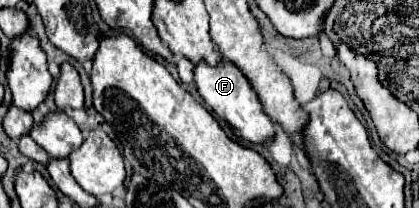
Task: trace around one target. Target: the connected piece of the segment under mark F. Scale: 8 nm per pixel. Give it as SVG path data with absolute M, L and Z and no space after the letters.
M204 60L194 64L194 84L202 100L216 112L216 116L224 118L238 136L250 142L266 142L274 136L274 126L268 114L262 110L262 104L258 100L258 94L252 90L250 82L246 82L246 76L228 60L220 60L218 64L208 64Z

